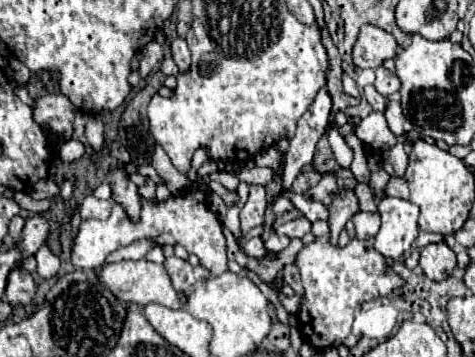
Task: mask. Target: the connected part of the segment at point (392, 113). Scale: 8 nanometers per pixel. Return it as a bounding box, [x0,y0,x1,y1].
[384,100,404,136]

